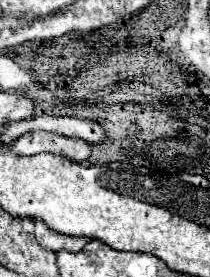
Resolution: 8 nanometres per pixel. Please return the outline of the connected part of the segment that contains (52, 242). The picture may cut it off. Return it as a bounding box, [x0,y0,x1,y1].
[34,219,90,253]

